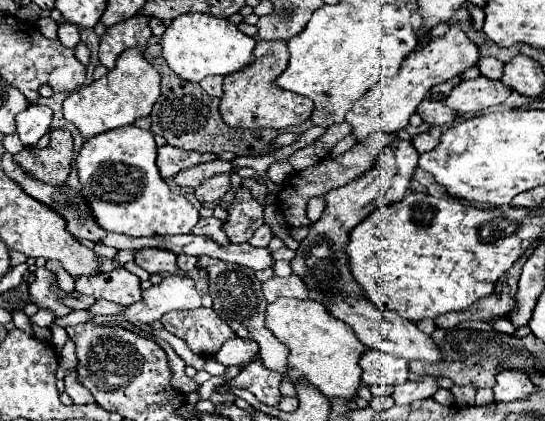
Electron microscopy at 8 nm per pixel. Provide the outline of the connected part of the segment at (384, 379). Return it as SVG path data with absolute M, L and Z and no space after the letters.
M366 349L358 361L366 385L402 385L408 381L406 361L376 349Z

